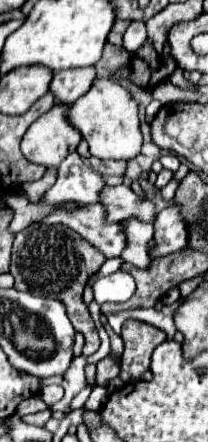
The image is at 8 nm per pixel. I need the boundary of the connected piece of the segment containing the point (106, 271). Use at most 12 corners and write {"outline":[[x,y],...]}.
{"outline":[[120,257],[107,259],[99,271],[89,278],[92,287],[99,277],[119,270],[124,261]]}

